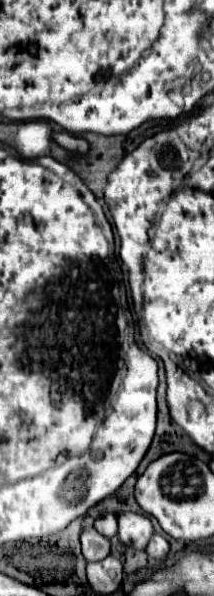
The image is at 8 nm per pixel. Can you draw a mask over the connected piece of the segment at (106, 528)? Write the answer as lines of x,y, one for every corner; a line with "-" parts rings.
107,513
107,515
99,517
99,519
95,521
95,529
97,529
103,537
107,537
107,539
115,537
115,535
117,535
117,517
115,517
113,513

